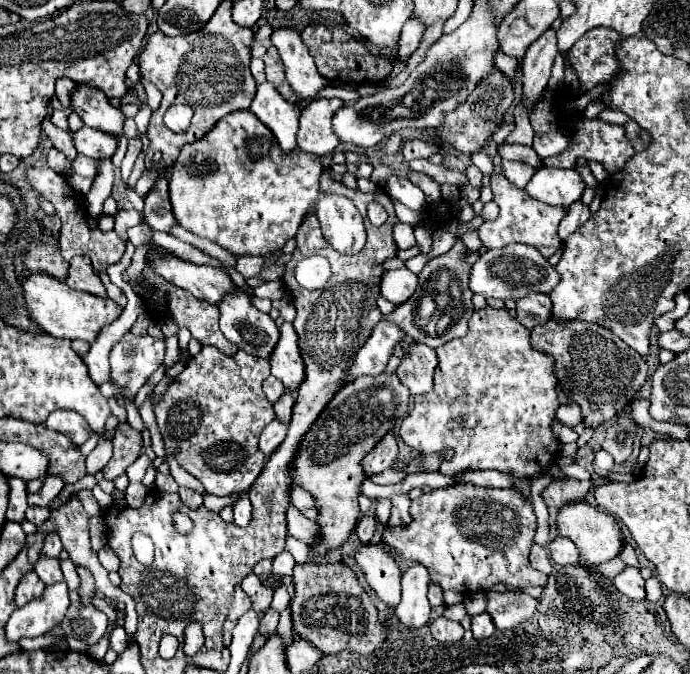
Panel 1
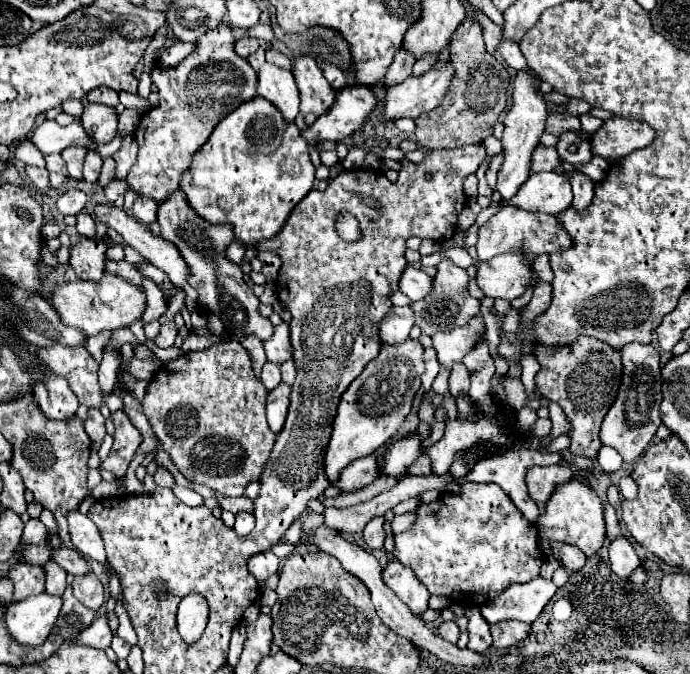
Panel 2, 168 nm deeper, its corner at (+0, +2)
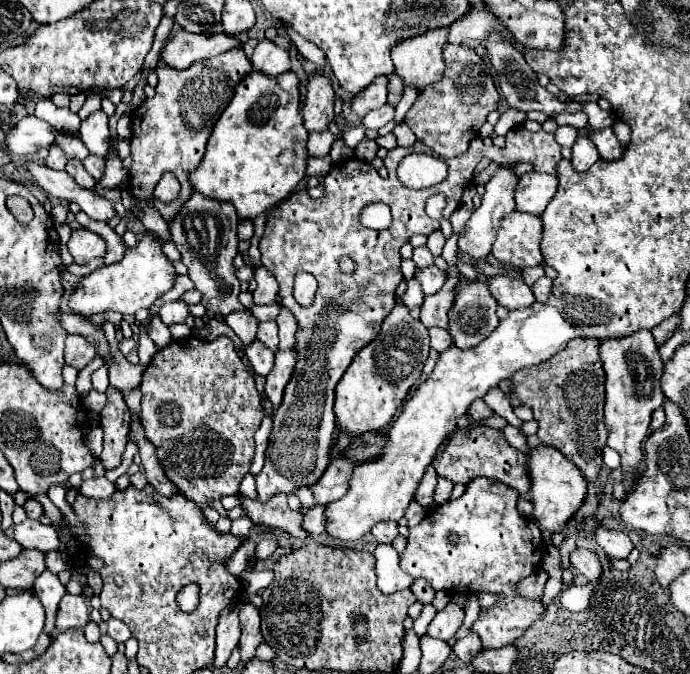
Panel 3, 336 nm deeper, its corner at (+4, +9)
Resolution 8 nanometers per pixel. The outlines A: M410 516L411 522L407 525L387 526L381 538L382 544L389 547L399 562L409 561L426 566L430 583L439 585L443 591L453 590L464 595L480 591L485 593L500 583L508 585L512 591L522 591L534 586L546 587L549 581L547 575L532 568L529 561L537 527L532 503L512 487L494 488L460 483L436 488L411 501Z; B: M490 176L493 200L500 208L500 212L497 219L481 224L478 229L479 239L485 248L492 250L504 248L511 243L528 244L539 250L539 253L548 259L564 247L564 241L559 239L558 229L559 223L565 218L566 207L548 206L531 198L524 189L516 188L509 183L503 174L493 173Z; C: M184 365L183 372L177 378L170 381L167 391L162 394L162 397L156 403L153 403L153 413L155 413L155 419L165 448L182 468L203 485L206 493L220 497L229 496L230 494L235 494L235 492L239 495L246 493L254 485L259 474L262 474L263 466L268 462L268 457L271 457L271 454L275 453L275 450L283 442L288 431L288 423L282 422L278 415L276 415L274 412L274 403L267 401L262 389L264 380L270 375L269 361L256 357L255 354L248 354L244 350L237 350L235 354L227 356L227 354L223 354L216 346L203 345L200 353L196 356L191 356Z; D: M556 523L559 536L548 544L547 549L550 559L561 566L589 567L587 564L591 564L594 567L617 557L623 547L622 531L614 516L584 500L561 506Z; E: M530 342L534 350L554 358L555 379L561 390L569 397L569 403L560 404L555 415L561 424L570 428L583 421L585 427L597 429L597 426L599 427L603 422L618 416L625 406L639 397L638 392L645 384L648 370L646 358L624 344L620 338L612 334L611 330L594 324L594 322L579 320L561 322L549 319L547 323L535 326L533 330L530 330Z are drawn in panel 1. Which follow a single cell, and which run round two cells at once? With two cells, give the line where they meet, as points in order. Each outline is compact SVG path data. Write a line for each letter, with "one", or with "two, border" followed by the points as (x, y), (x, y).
A: one
B: one
C: two, border (275, 414), (258, 437), (258, 447), (268, 456)
D: two, border (559, 535), (567, 537), (576, 546), (579, 564)
E: two, border (569, 402), (574, 401), (580, 407), (580, 415), (583, 420)

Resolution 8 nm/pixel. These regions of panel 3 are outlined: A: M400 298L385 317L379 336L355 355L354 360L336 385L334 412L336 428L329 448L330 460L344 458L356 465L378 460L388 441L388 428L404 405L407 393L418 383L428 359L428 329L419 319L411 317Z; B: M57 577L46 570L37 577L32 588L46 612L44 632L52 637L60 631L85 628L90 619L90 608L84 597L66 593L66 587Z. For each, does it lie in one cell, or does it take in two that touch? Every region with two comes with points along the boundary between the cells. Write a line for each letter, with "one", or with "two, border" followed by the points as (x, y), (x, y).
A: two, border (336, 426), (344, 432), (347, 431), (354, 434), (382, 430)
B: two, border (66, 593), (58, 602), (57, 614), (55, 616), (55, 629), (57, 631)

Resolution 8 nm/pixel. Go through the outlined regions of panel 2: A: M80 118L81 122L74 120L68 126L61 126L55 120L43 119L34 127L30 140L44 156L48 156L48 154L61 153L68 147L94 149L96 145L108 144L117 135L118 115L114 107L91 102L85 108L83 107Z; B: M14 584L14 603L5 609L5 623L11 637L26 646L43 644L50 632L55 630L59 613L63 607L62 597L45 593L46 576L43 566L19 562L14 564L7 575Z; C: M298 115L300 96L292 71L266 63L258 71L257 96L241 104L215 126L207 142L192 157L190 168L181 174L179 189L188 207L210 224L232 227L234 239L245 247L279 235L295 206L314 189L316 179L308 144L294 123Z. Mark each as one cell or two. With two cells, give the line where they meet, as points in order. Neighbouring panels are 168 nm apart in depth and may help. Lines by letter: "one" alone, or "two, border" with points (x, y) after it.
A: two, border (81, 122), (82, 128), (96, 144)
B: two, border (44, 592), (29, 595), (14, 601)
C: two, border (257, 95), (267, 100), (284, 119), (293, 123)

